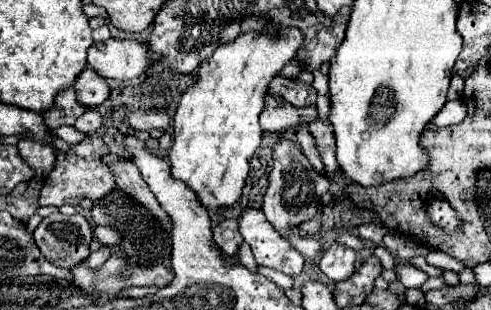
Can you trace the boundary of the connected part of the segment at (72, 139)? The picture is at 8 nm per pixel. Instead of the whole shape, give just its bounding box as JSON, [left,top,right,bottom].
[51,126,85,144]

